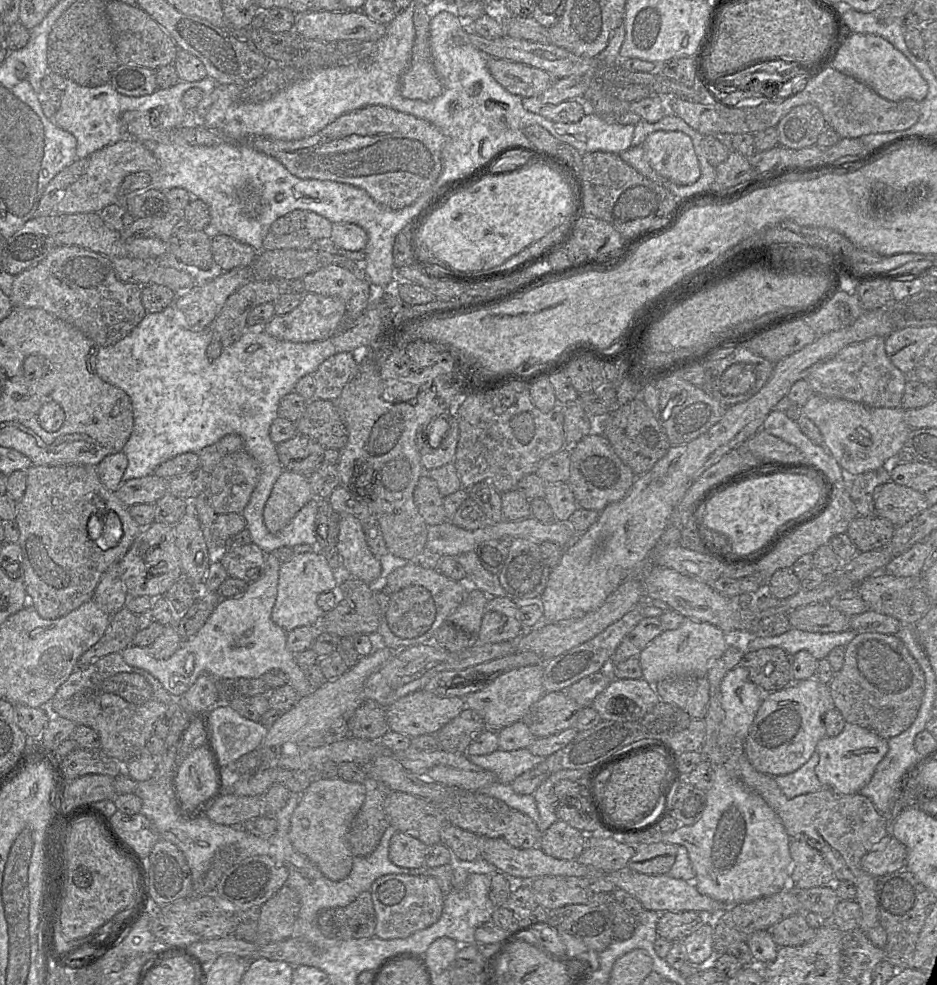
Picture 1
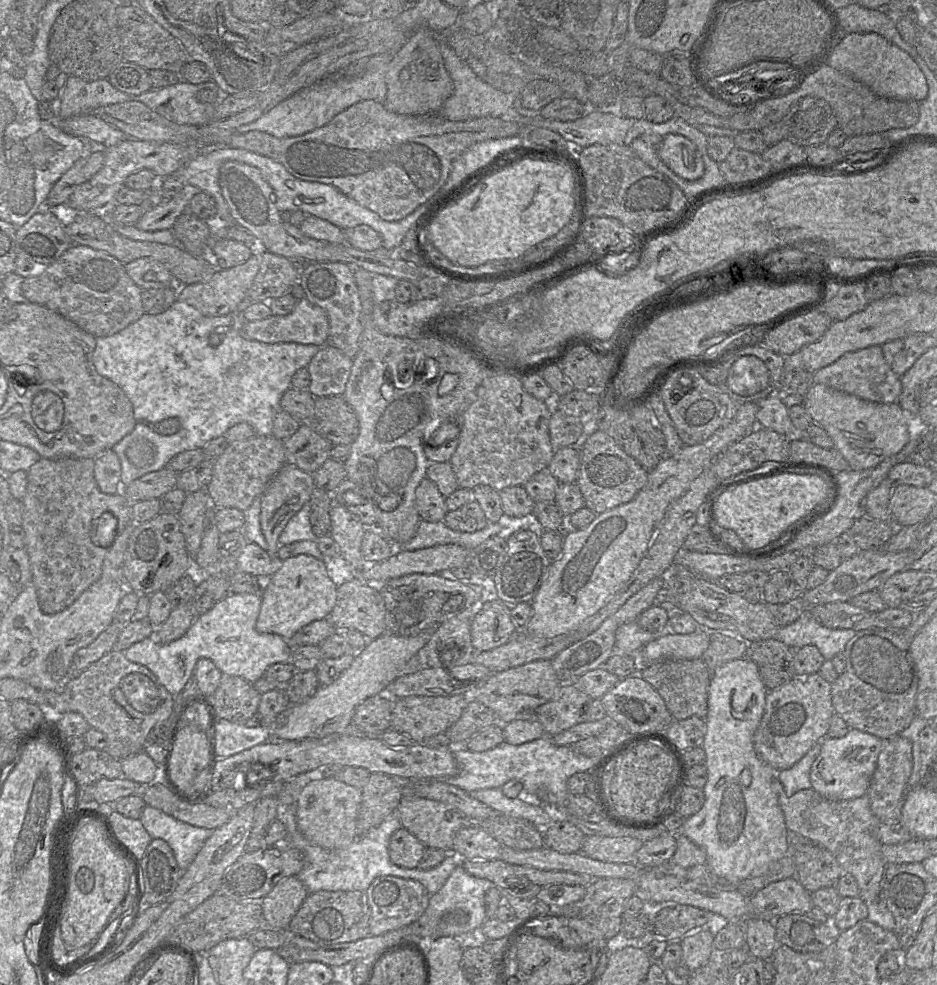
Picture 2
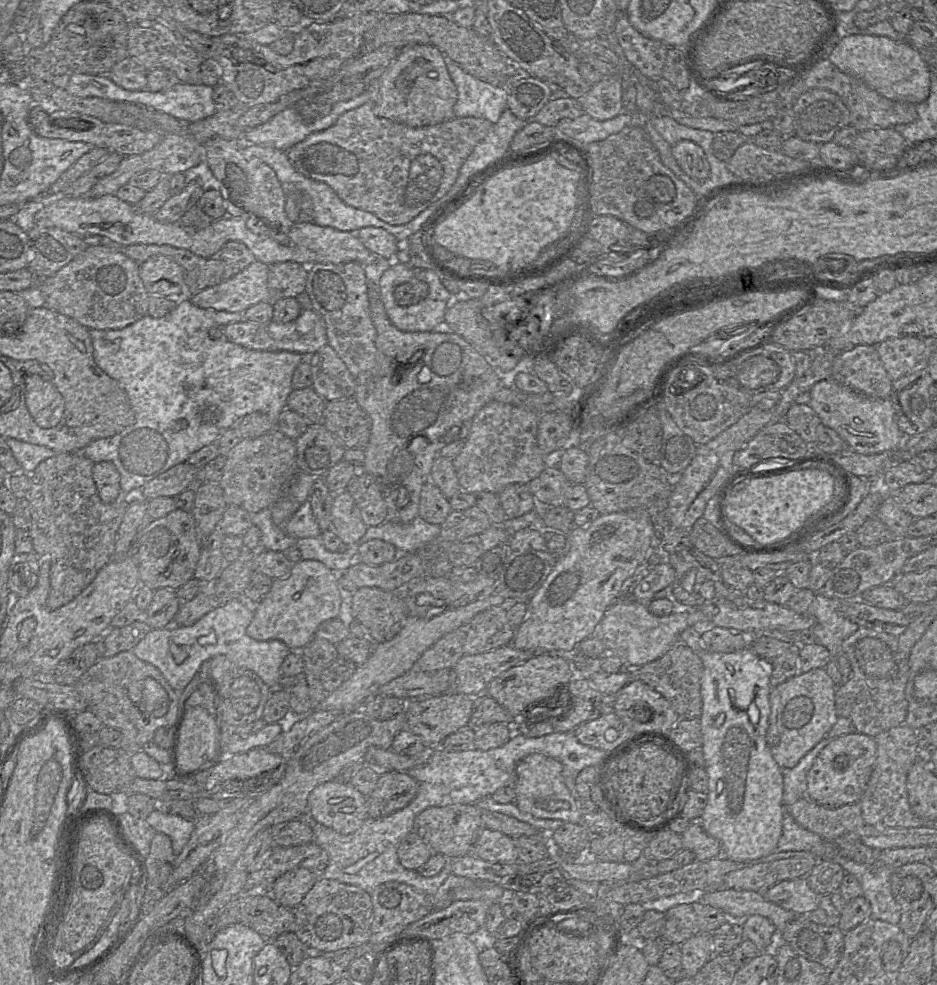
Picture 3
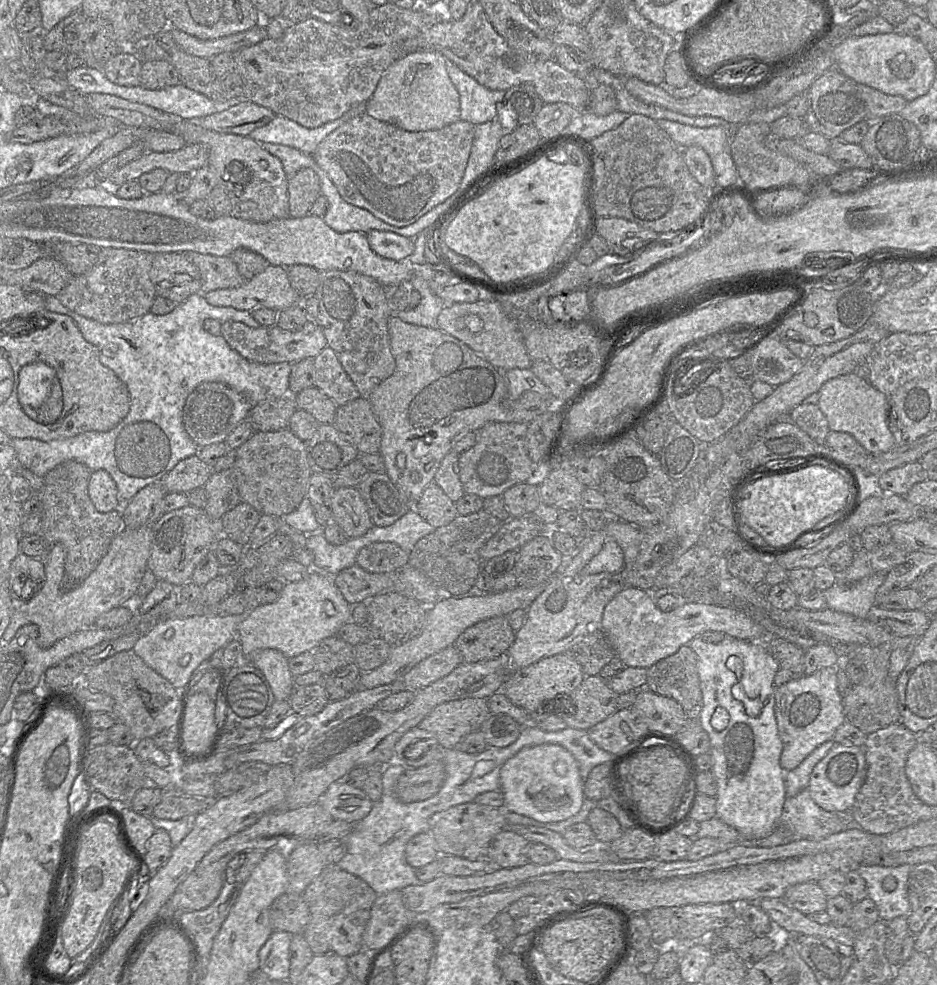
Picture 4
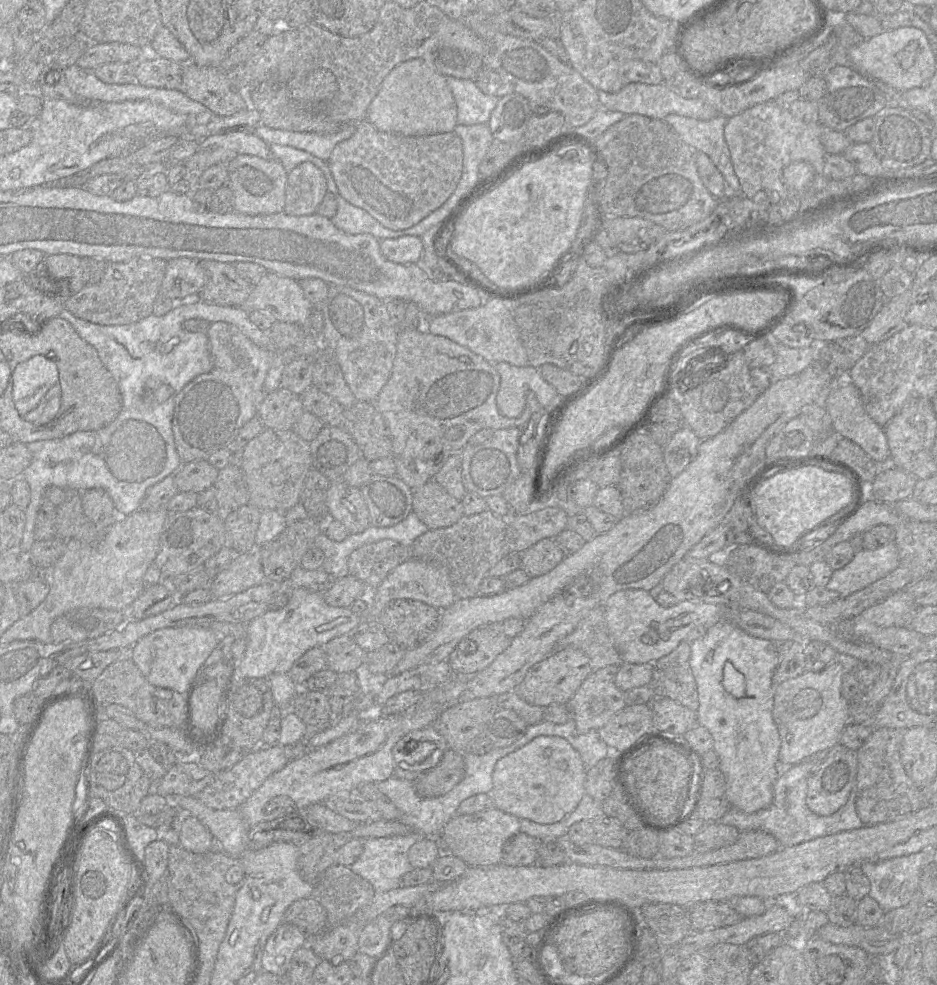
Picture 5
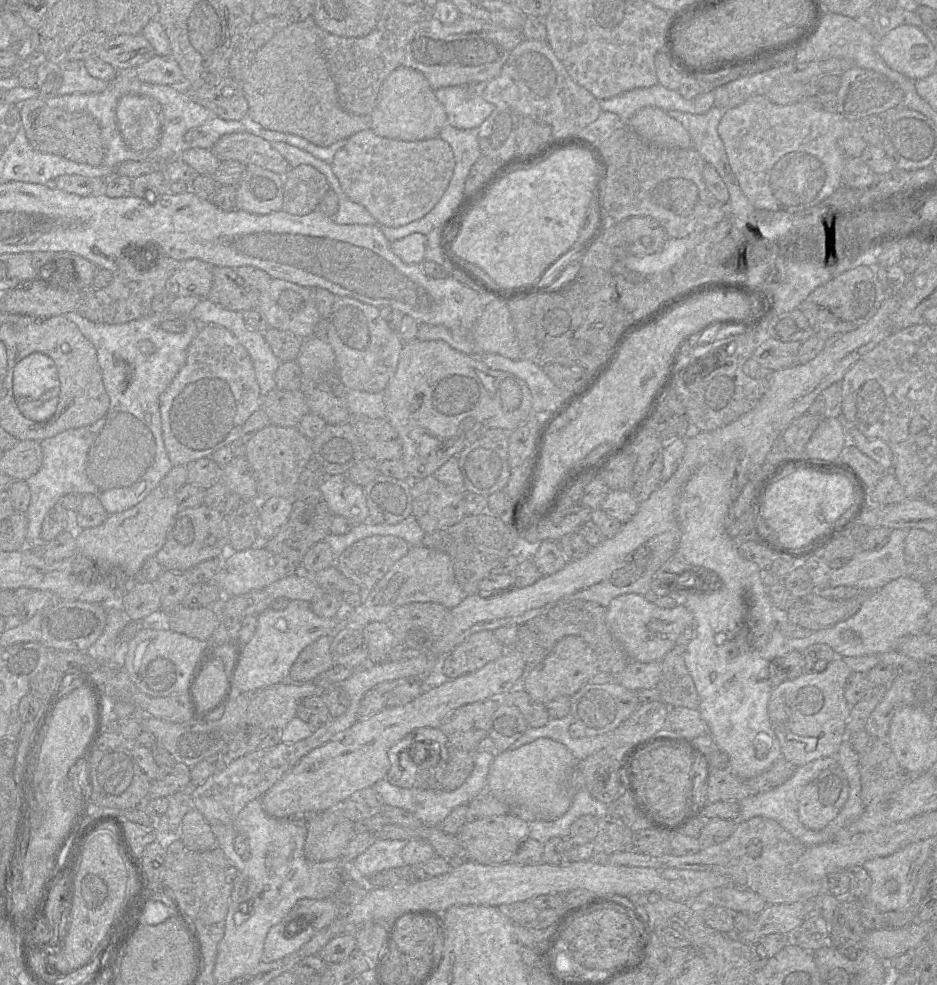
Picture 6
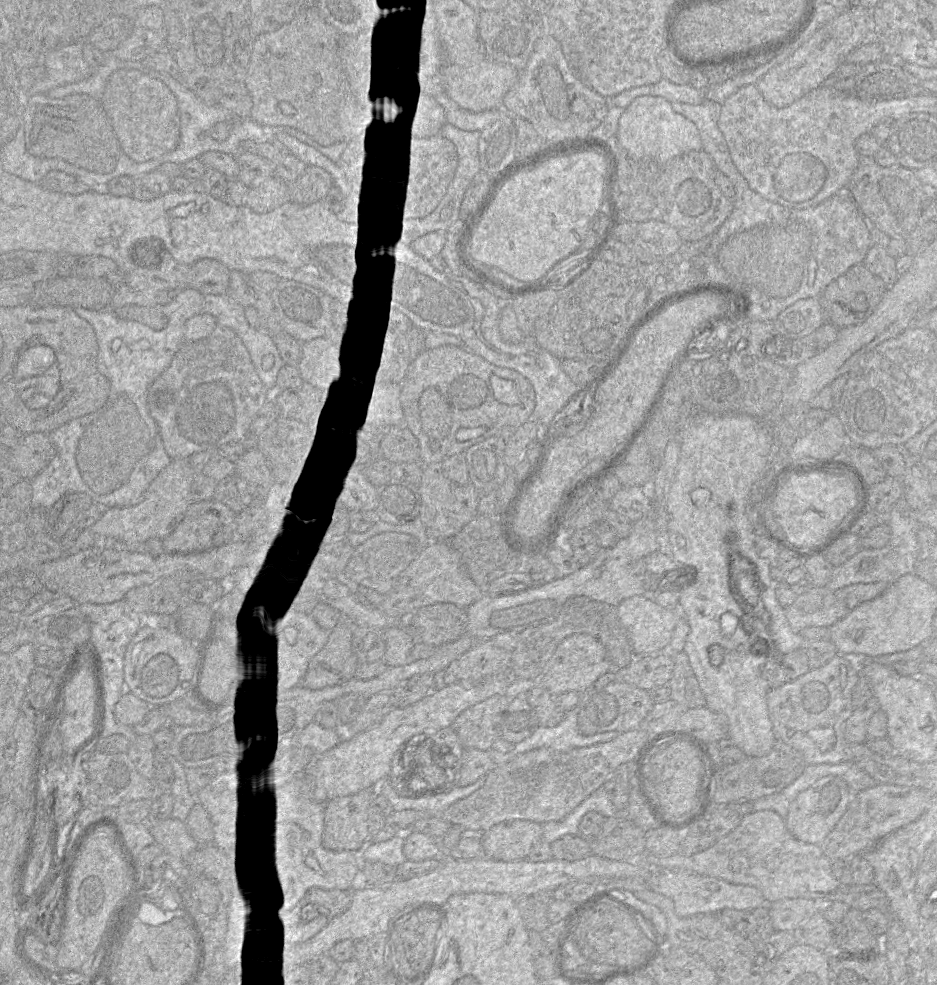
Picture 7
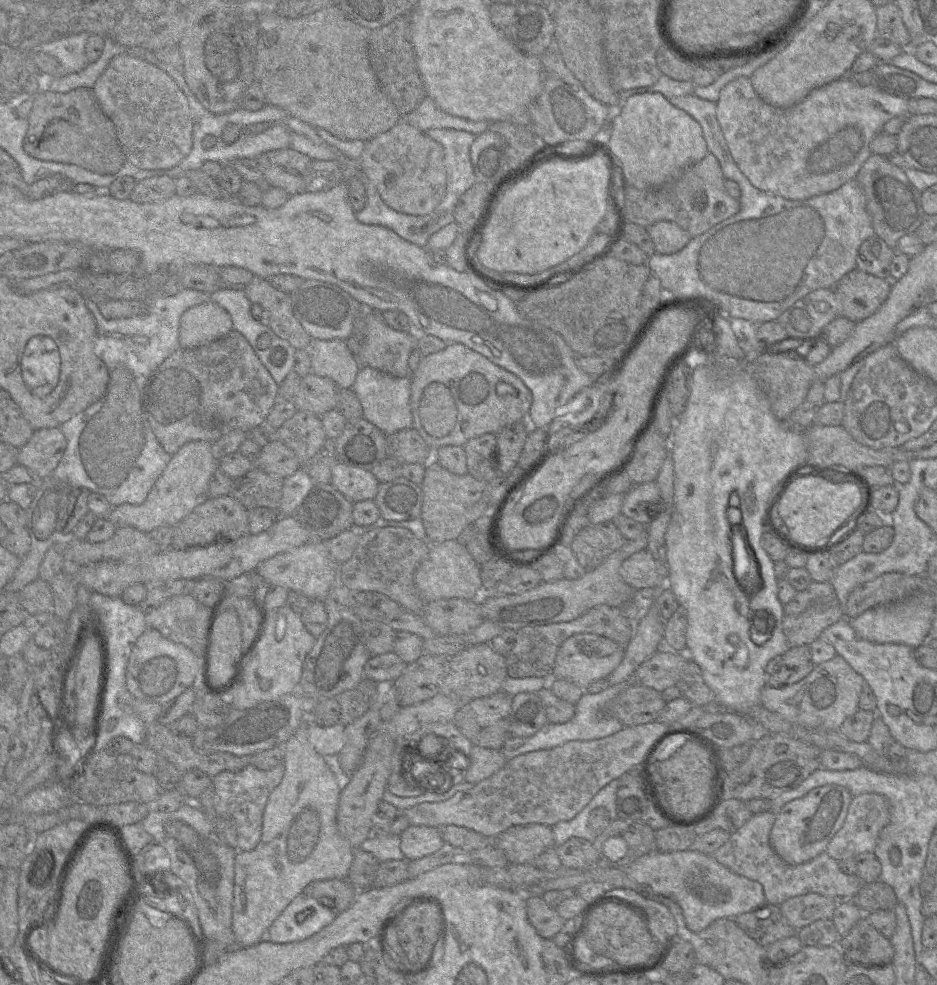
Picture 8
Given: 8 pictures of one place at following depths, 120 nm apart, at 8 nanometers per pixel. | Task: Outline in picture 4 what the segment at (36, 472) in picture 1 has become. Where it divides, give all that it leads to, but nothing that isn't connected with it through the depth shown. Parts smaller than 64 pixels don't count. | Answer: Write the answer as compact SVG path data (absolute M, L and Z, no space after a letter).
M66 460L43 478L39 498L42 503L41 530L48 545L61 544L65 549L64 588L73 589L83 583L97 568L109 547L123 529L121 508L107 513L99 512L88 493L93 471L76 460Z

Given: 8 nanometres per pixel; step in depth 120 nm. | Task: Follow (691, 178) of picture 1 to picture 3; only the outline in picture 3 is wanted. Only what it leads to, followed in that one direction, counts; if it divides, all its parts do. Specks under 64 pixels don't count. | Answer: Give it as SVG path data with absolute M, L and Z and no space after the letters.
M690 140L672 145L672 154L682 170L690 177L705 180L710 175L710 164L703 149Z

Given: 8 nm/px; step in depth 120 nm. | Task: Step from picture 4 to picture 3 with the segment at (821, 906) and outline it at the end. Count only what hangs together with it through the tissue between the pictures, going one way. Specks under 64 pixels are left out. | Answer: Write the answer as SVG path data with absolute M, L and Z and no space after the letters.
M806 877L782 880L762 892L764 897L796 915L808 915L819 907L819 896L808 885Z

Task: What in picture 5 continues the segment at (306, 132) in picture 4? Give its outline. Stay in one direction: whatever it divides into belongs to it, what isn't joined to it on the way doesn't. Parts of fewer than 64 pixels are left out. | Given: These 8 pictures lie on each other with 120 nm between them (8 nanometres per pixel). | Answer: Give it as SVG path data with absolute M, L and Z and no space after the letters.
M357 123L342 124L342 127L332 134L293 132L260 125L253 133L267 144L291 146L327 162L335 146L354 134L356 125Z

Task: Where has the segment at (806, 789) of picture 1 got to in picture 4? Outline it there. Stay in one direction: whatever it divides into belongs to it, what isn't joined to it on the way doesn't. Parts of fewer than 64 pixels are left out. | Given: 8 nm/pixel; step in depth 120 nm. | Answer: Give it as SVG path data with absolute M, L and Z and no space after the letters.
M832 740L824 742L815 748L795 769L785 772L786 797L794 797L807 788L813 768L826 756L834 744Z

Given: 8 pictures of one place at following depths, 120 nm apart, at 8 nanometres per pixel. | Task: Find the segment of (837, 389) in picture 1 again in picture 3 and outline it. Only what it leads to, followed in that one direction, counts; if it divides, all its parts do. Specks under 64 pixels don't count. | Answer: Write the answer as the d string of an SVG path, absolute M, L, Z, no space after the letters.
M857 345L835 356L831 378L869 397L892 397L894 381L889 377L876 345Z

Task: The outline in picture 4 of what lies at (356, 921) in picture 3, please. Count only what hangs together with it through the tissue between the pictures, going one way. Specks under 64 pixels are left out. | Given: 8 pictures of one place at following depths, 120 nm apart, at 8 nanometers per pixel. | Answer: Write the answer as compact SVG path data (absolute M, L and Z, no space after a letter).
M327 865L302 894L310 909L310 922L302 935L314 955L338 955L348 958L364 950L363 935L370 919L377 894L362 879L342 870L338 865Z

